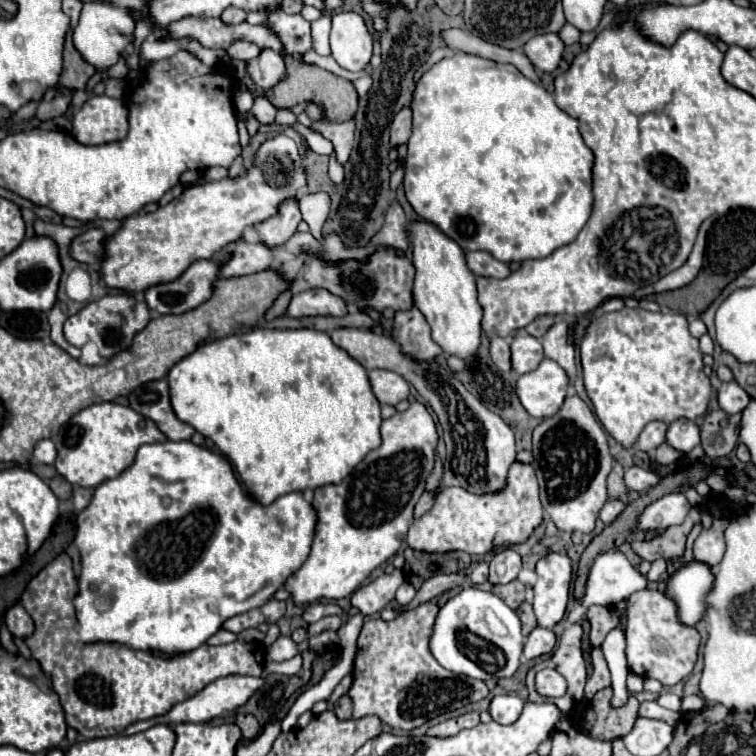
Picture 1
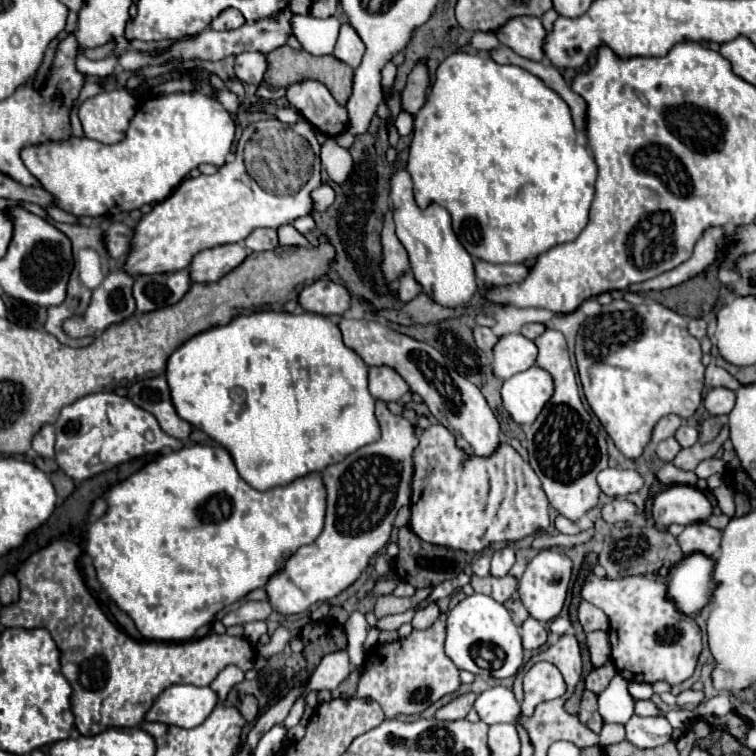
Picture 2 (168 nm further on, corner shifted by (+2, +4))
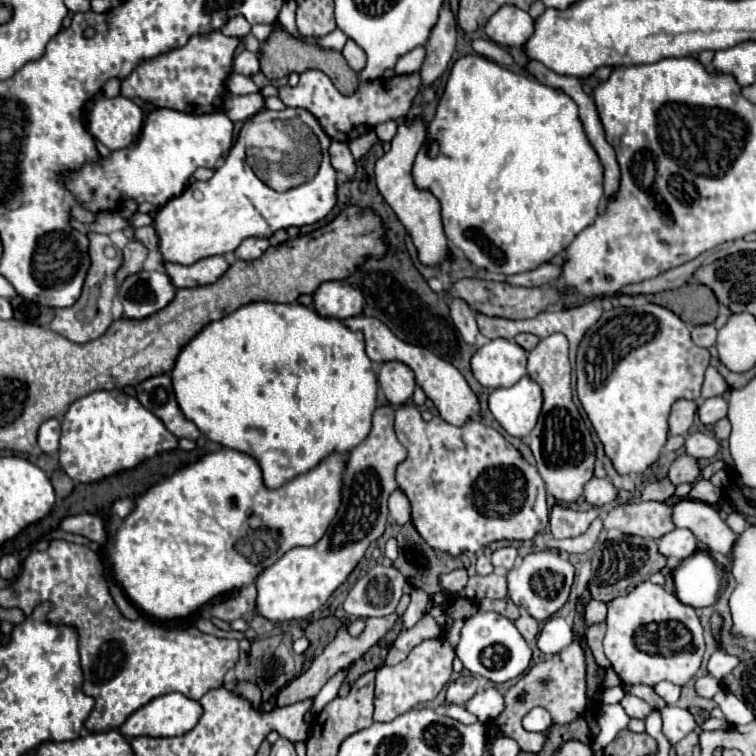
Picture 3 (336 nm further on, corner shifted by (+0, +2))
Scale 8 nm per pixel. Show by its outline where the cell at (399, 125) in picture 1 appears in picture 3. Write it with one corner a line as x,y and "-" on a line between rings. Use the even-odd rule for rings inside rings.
444,1
440,9
440,19
434,25
426,43
426,59
420,69
424,85
430,85
446,71
456,47
456,25
458,23
450,9
450,3

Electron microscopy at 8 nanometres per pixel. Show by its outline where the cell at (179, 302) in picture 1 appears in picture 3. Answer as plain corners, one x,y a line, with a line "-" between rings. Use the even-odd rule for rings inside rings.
138,271
118,287
118,299
124,307
124,317
144,319
164,309
174,297
174,285
166,273

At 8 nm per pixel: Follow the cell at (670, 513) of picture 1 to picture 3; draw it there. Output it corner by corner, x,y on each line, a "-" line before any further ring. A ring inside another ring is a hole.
682,499
672,505
672,521
676,527
690,529
702,545
712,553
730,555
738,535
726,525
718,511
702,501

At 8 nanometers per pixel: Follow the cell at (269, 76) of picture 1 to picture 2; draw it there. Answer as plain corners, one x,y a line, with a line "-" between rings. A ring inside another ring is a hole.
260,51
242,53
242,55
236,57
236,63
234,63
236,77
240,81
244,81
244,83
254,83
254,85
260,85
262,83
266,67
268,67
266,55
260,53

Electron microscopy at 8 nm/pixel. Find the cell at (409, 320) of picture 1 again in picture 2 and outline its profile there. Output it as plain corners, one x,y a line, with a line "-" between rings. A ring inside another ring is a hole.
402,273
398,281
400,281
400,287
398,287
396,297
400,303
410,303
422,291
422,287
416,283
412,273

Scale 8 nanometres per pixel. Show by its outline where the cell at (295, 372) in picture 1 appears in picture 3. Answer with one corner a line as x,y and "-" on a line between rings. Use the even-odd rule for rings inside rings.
270,301
248,303
240,309
236,309
234,313
206,325
178,355
174,371
172,371
172,385
174,385
178,405
180,405
182,413
186,415
186,419
190,419
208,439
212,439
224,447
248,453
254,459
258,459
262,473
264,473
264,485
270,489
282,487
284,481
288,483
296,475
302,475
302,473
314,469
332,451
348,453
358,443
362,443
366,439
366,435
370,433
372,413
376,409
376,391
378,391
376,373
372,371
372,361
368,359
368,355
364,351
364,337
360,331
350,331
342,321
338,321
334,317
322,317
314,309
304,307
300,303
270,303

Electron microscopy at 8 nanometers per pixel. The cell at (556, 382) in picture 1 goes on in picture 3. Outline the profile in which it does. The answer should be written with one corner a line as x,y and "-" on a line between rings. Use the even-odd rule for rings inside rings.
526,375
508,389
494,389
488,409
502,429
518,439
526,439
534,429
542,407
540,387

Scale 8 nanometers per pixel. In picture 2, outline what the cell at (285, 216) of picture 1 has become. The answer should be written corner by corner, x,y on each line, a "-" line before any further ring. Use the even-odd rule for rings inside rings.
254,229
244,239
244,245
250,251
272,251
278,247
278,233
276,229

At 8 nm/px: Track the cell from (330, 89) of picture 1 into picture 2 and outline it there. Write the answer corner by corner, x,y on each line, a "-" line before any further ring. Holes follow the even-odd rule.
284,45
284,47
268,53
266,57
268,57
268,71
264,75
264,81
274,89
278,89
278,87
286,89
292,83
300,83
304,79
316,79
318,83
324,83
328,87
328,91
332,93
332,97
340,105
344,105
352,95
352,75
354,75
354,71
346,63
338,61
332,55
316,57
316,55
310,55
308,51
294,51
292,47

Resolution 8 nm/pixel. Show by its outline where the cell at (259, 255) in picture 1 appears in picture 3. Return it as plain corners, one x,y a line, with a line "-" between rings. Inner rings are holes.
222,255
200,259
194,265
164,263
164,271
174,287
200,287
200,285
216,283
226,269
228,269
228,261

